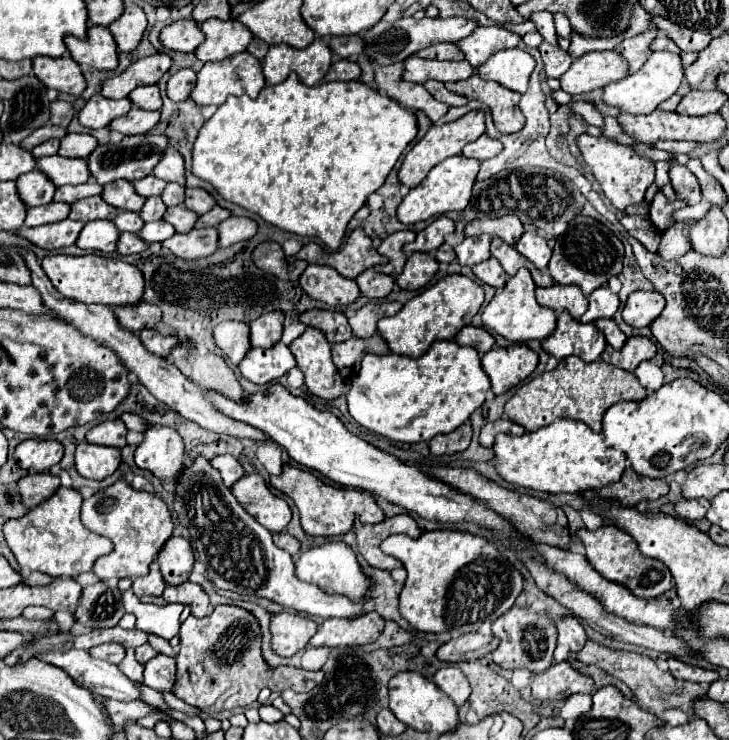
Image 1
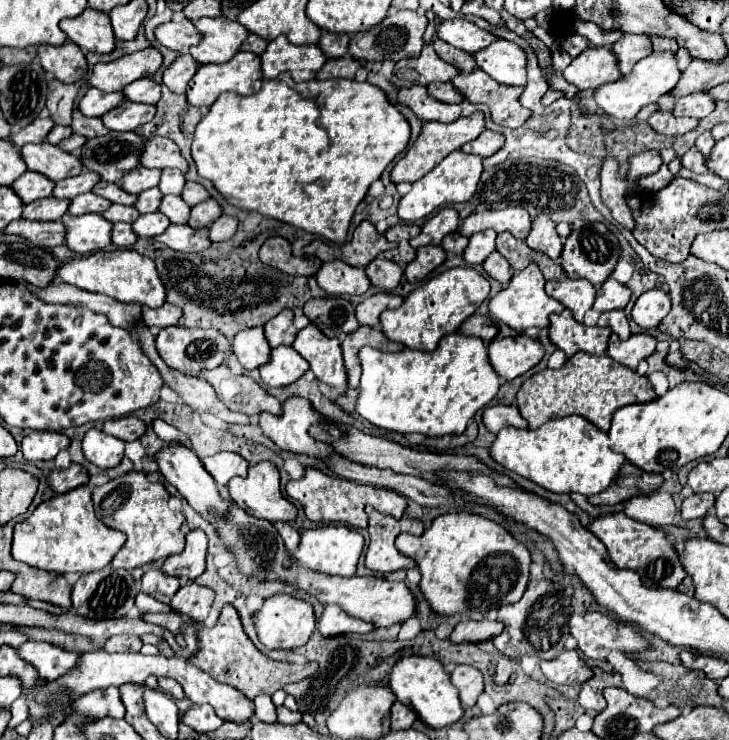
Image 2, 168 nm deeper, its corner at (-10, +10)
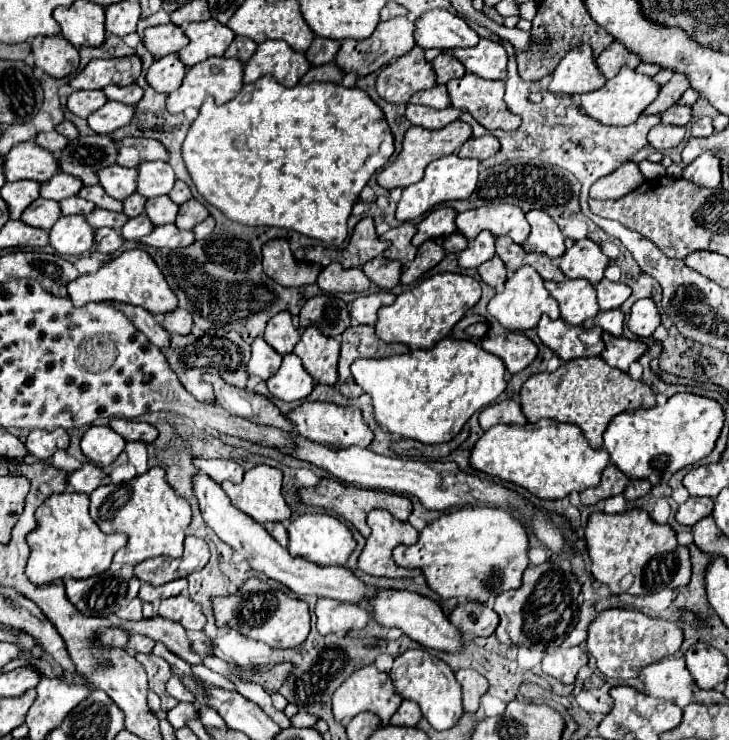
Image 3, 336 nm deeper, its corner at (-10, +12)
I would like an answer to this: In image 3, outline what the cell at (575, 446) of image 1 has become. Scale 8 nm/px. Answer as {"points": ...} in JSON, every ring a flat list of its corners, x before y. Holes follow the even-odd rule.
{"points":[[539,420,537,424,497,424,489,428,471,452,471,464,491,476,513,482,531,494,557,500,571,492,595,488,609,464,609,454,603,448,591,448,583,432,575,424,561,424,557,420]]}

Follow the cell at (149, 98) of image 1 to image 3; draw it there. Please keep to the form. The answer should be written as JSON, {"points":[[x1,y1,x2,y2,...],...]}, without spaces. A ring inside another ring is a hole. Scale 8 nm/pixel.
{"points":[[129,84,129,86,107,86,103,88,105,96,115,102,123,102,129,106,135,106,143,98,143,88,139,84]]}

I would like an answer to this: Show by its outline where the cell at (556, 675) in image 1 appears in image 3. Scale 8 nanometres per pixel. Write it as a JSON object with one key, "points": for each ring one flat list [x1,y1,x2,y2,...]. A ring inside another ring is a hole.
{"points":[[559,648,555,652,545,654,541,666,543,672,557,678,563,684,573,684,581,666,587,664,587,654,581,648]]}

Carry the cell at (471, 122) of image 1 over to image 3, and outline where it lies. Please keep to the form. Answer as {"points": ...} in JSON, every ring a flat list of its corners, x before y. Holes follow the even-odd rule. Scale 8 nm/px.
{"points":[[455,120,451,124,447,124,445,128,439,128,439,130,429,130,429,128,421,128,421,126,411,126,405,134,405,140,403,140,403,150,401,154,387,166,381,170,377,182,379,186,391,190,391,188,407,188,409,184,413,182,419,182,423,178,423,172,425,168,445,156,445,154,453,154,461,148,461,144,471,136,471,126,467,122,461,122,461,120]]}

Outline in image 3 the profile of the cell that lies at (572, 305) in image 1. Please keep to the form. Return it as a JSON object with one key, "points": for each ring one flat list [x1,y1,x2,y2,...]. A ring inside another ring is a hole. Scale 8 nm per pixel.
{"points":[[567,278,563,282,545,282,545,288,557,300,561,318,573,326,583,324,599,312,595,288,587,280]]}

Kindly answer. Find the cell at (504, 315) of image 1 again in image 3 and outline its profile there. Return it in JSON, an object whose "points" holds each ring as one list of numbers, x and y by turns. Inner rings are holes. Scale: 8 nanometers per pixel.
{"points":[[523,266,517,272,513,272,503,290,497,292,491,302,487,304,487,310,493,318,499,320,501,326,505,326,507,330,527,330,527,328,535,328,541,320,543,314,549,314,551,320,559,318,559,306,555,302,555,298,551,298,551,294,547,292,547,288,543,286,543,278,539,276,539,272,535,272,535,268,531,266]]}

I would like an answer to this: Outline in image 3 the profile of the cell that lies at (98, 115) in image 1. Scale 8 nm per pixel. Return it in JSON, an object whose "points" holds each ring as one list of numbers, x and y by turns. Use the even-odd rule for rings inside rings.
{"points":[[77,90,69,96,67,100,67,108,77,114,79,118,87,118,89,114,93,114,95,110,99,110,103,104,107,102,107,96,103,94,103,90]]}

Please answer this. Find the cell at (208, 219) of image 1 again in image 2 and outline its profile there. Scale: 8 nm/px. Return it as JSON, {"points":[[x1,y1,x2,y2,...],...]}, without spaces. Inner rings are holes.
{"points":[[209,198,209,200,205,200,201,204,195,204,191,208,191,216,189,216,187,224,193,226,193,228,205,228,211,222,215,222,219,216,221,216,219,204,213,198]]}

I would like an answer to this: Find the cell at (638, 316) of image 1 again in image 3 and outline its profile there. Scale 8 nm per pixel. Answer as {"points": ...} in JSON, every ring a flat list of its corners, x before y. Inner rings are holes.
{"points":[[641,298,633,304,627,326,635,336,647,338,653,334,653,330,659,326,659,322,661,322,661,314,659,314,655,300,653,298]]}

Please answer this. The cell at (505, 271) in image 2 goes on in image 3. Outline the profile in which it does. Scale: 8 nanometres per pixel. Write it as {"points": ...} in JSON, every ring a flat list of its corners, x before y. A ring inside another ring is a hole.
{"points":[[499,256,489,258,489,260,483,262,477,270,479,270,479,276,481,276,483,282,487,282,489,286,493,286,493,288,497,288,497,290,503,288,505,280,507,280,507,268,505,268,505,264,501,262]]}

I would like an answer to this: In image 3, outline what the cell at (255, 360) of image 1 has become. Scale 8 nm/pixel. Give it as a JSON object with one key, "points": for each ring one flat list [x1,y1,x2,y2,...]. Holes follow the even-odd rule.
{"points":[[295,354,283,356,281,368,267,380,267,388,281,400,303,400,313,390,313,378]]}

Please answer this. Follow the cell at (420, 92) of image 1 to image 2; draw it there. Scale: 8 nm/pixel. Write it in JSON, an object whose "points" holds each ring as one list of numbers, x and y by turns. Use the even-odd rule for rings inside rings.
{"points":[[417,84,399,90,399,104,409,106,415,112,415,116,423,122,451,122,461,116,459,104,437,102,427,94,425,86,417,86]]}

